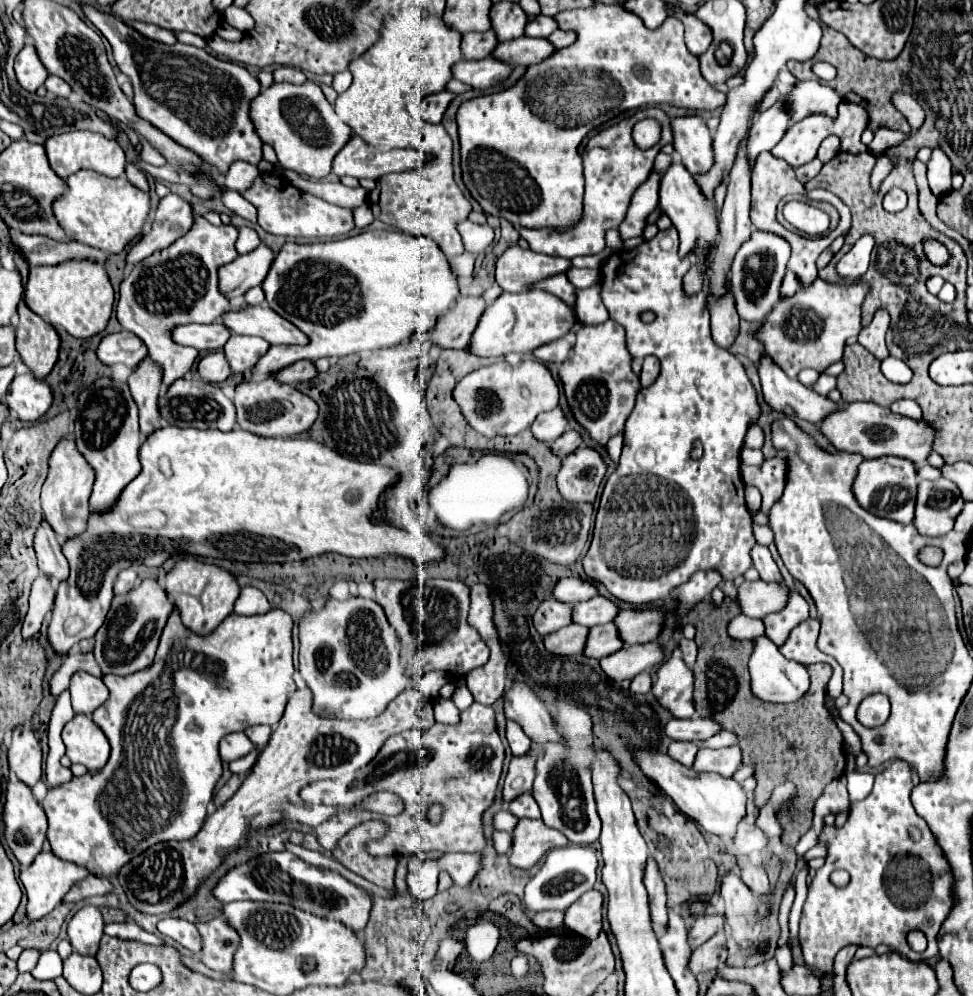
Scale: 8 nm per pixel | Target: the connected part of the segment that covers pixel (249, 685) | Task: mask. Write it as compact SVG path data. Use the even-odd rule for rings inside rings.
M270 609L264 615L250 615L250 617L230 615L228 619L224 619L224 623L220 623L220 627L212 635L208 635L208 639L200 639L198 635L192 635L192 631L184 631L184 625L180 623L180 617L174 611L168 617L168 623L164 627L164 635L160 637L160 647L158 647L158 653L156 653L152 667L146 667L144 671L138 671L136 675L128 675L124 679L116 679L116 675L104 675L102 679L104 679L106 687L110 689L110 697L104 705L100 705L94 711L94 721L104 731L104 735L108 737L108 741L112 745L112 755L110 755L110 761L104 769L88 771L80 779L72 777L68 783L64 783L56 789L48 789L48 795L44 799L44 811L48 817L48 841L50 841L50 847L56 849L56 855L62 855L62 859L68 859L72 863L82 863L94 875L110 877L122 865L126 865L132 857L140 855L142 851L146 851L148 847L152 847L164 839L190 839L192 835L196 835L196 831L200 829L200 823L206 817L206 805L212 801L214 787L222 775L222 761L218 757L220 739L232 731L244 731L250 725L276 725L284 713L284 707L288 703L288 695L296 691L296 683L292 679L292 675L294 675L292 627L294 627L294 621L286 611ZM174 709L176 709L176 721L174 721L172 731L170 731L170 743L162 743L162 723L168 719L168 713L170 715L174 713Z

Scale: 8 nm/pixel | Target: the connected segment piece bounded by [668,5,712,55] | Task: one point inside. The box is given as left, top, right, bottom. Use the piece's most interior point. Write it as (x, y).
(698, 36)

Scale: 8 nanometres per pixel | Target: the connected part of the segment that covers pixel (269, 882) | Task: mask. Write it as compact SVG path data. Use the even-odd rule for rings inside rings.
M290 851L266 853L254 861L248 861L232 869L228 875L222 877L222 881L214 889L214 895L222 903L240 901L240 899L288 903L302 911L310 911L316 917L340 921L342 925L352 929L356 935L364 931L368 915L370 915L370 905L372 905L372 897L368 895L368 891L356 887L354 883L350 883L348 879L344 879L342 875L330 869L320 869L320 867L304 863L300 857L296 857Z

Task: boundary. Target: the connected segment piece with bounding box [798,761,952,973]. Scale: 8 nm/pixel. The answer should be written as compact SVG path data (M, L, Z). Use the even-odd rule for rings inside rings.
M894 761L890 767L876 775L876 783L872 793L862 801L850 803L848 821L842 827L824 825L820 843L828 845L826 863L816 871L816 877L808 885L808 899L802 909L800 919L800 945L804 951L804 961L808 967L818 973L830 973L836 953L850 943L878 947L886 945L892 951L898 951L910 961L930 961L938 955L936 935L942 925L944 915L948 915L948 863L940 859L940 847L932 841L928 825L920 819L910 803L910 791L914 783L910 779L910 769L906 761ZM868 803L876 803L868 811ZM834 869L846 869L850 873L850 883L842 889L830 883L830 873ZM910 929L920 929L928 937L928 949L924 953L916 953L906 943L906 933Z

